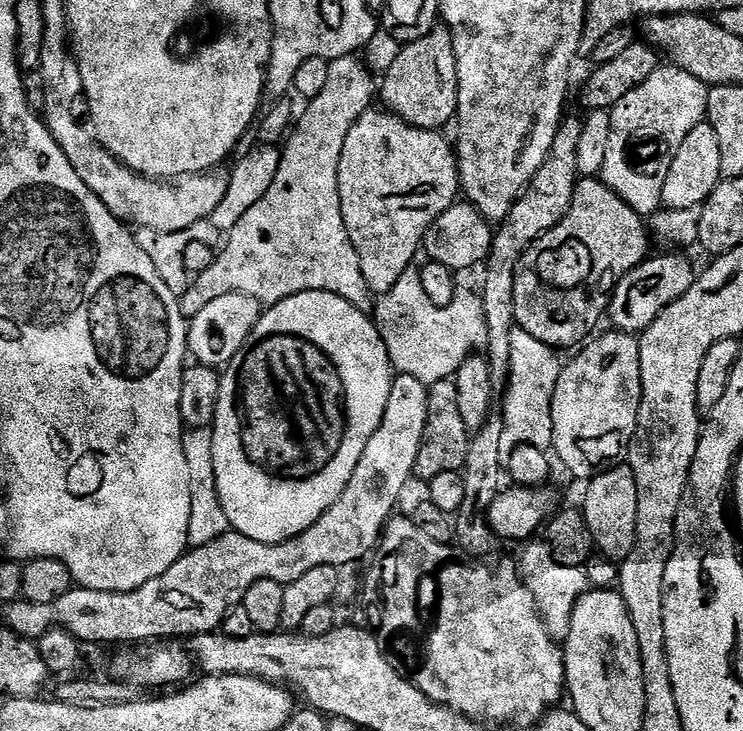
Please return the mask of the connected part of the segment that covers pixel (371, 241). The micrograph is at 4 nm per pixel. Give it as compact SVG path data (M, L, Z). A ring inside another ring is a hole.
M373 106L364 112L354 126L350 126L350 134L346 134L346 142L342 146L342 162L338 162L338 198L342 206L342 222L346 222L346 230L350 234L350 242L358 254L358 266L362 266L362 274L366 277L366 286L370 286L373 294L383 294L394 290L394 282L405 279L409 275L408 267L412 259L422 252L424 235L430 230L430 226L439 216L446 214L448 207L457 203L461 195L460 165L456 162L456 154L449 137L443 131L431 128L415 128L413 124L406 123L401 116L389 112L380 106Z

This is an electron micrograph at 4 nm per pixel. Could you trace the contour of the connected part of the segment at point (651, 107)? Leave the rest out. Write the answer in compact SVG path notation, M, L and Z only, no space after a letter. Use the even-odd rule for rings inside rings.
M662 66L638 90L630 90L622 102L618 102L610 110L612 129L610 142L606 151L606 160L602 179L612 190L617 192L625 202L641 216L648 218L655 208L662 205L663 175L644 178L644 172L636 176L641 165L632 161L632 147L635 144L648 144L657 140L660 144L675 146L681 144L694 130L694 126L705 123L708 114L709 85L704 84L694 74L683 72L675 66Z

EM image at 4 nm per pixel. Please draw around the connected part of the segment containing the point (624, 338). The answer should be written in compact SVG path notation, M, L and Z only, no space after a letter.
M601 331L595 338L589 339L586 346L581 347L579 351L575 353L577 356L574 357L569 364L567 361L567 363L561 367L558 386L554 386L554 398L552 399L552 429L554 430L554 438L552 439L552 448L554 452L560 455L561 462L564 463L574 475L584 476L583 478L591 478L597 475L601 470L607 469L613 462L619 461L616 460L619 456L621 459L621 457L625 455L627 446L629 442L631 442L633 434L636 432L638 410L640 409L640 399L642 398L642 366L640 365L639 339L630 332L607 331L608 332L604 333Z

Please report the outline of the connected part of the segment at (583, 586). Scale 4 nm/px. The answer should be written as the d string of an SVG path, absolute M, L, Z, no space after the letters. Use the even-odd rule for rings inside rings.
M544 538L533 539L521 548L524 549L520 552L520 560L518 559L518 571L524 580L524 585L530 590L536 609L539 610L542 622L552 639L563 642L570 636L570 618L574 614L574 606L590 591L583 567L562 566L556 562L551 546Z

